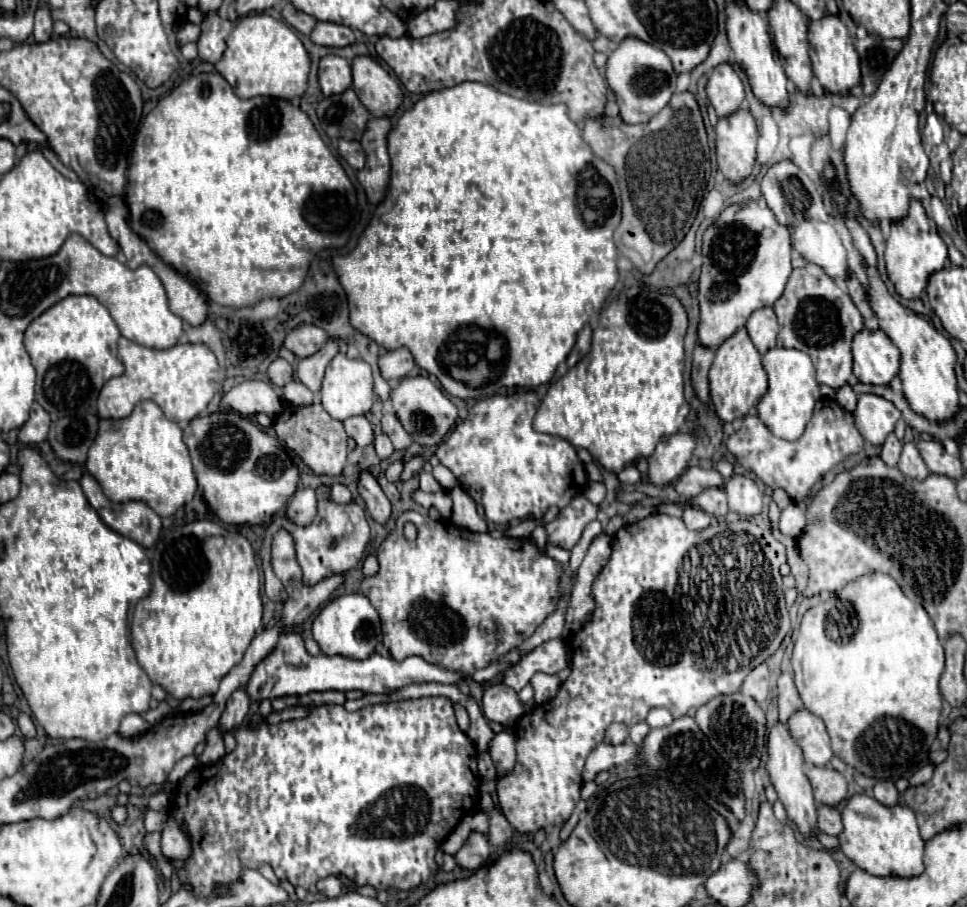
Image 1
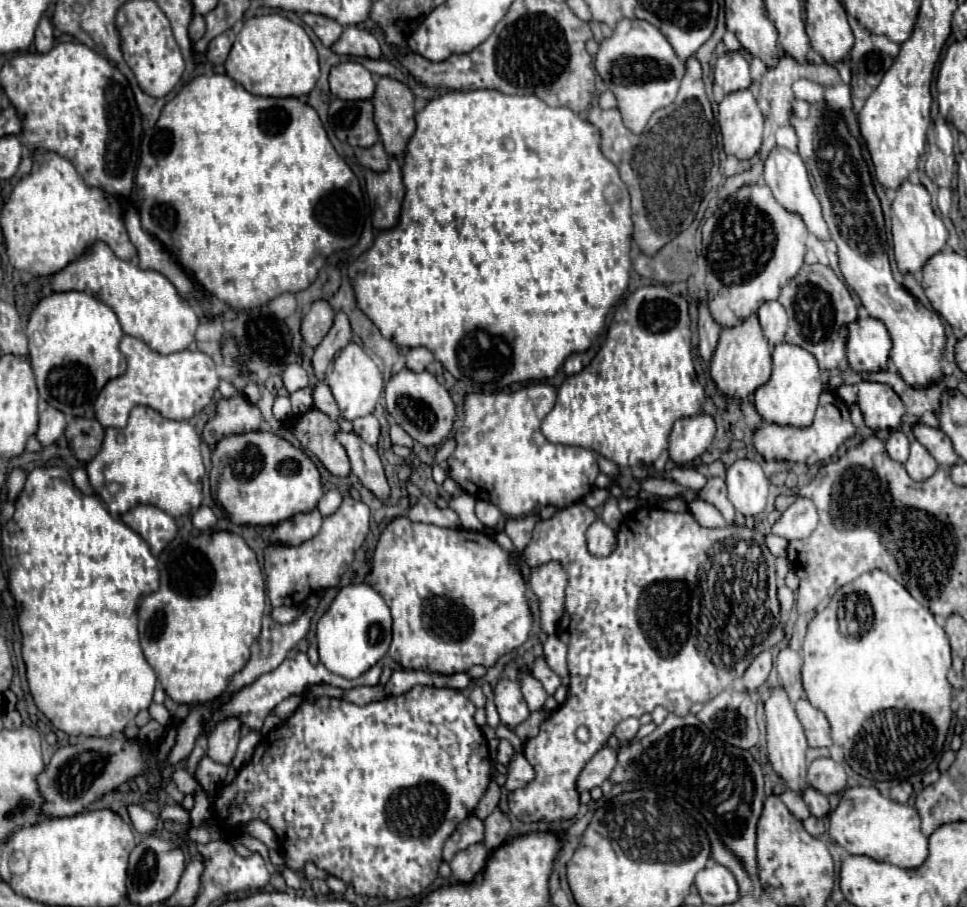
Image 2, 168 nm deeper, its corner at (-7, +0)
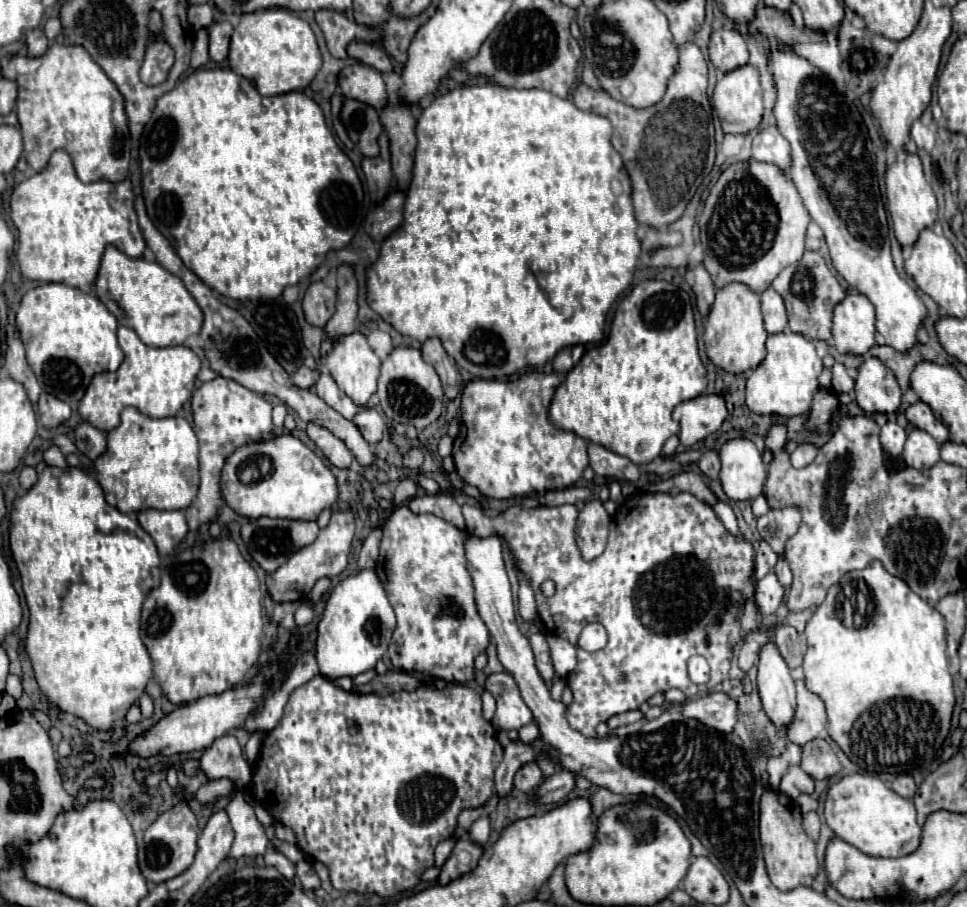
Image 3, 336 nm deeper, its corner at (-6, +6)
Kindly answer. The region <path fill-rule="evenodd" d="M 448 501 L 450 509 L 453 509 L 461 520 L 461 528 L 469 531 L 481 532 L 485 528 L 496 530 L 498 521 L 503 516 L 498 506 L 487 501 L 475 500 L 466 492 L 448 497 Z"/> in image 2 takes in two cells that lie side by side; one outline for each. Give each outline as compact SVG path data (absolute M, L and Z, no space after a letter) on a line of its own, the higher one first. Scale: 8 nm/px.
M460 492L460 494L448 497L448 501L450 509L453 509L461 520L461 528L476 532L481 532L485 529L484 524L476 517L475 498L472 495Z
M475 500L475 513L478 520L489 530L496 530L498 521L503 516L498 506L483 500Z

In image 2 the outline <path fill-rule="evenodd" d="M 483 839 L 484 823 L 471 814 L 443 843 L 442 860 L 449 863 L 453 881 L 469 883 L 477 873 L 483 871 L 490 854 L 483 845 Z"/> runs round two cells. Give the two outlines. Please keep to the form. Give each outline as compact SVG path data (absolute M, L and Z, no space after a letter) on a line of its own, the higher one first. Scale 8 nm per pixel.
M475 815L466 816L464 821L454 830L454 834L450 835L443 843L442 860L450 863L456 853L467 849L470 845L483 842L484 839L484 823Z
M483 842L470 845L467 849L456 853L449 863L453 881L469 883L474 880L475 875L483 871L486 866L489 854L490 852L484 847Z

